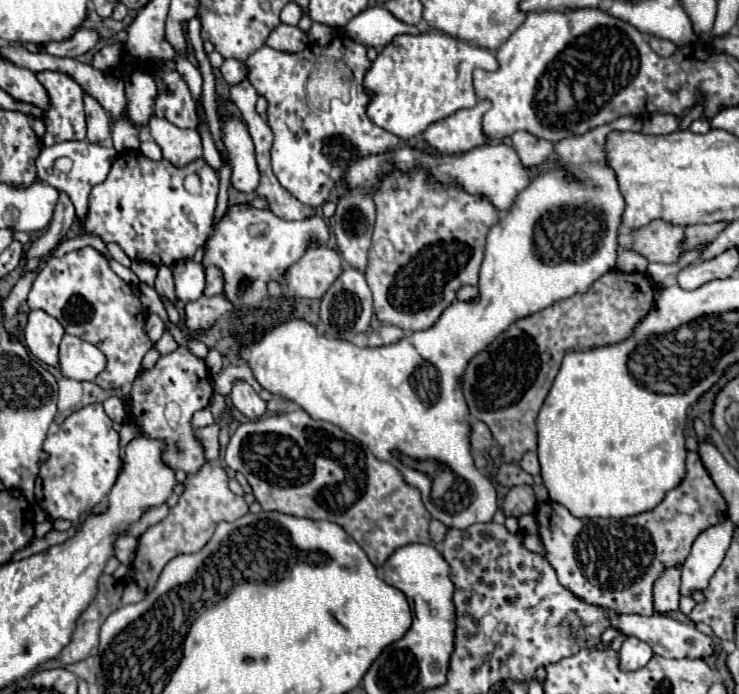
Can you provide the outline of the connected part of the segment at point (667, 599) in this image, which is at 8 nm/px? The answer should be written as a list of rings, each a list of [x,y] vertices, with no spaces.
[[[669,567],[653,585],[653,603],[655,609],[679,609],[679,585],[681,569]]]

